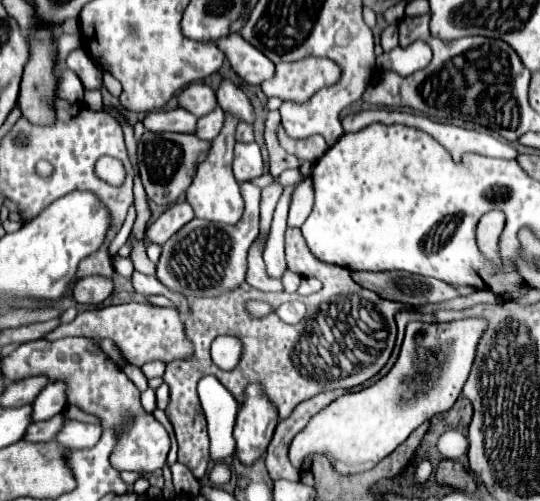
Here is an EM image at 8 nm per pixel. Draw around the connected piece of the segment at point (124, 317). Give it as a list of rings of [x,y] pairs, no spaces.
[[[126,303],[82,311],[72,323],[60,325],[56,331],[52,331],[52,335],[46,335],[46,339],[62,337],[110,337],[116,341],[128,363],[136,367],[142,367],[144,363],[154,359],[170,363],[176,359],[184,359],[192,353],[192,345],[188,343],[188,339],[184,339],[184,325],[178,311],[174,307],[156,307],[150,303]]]

